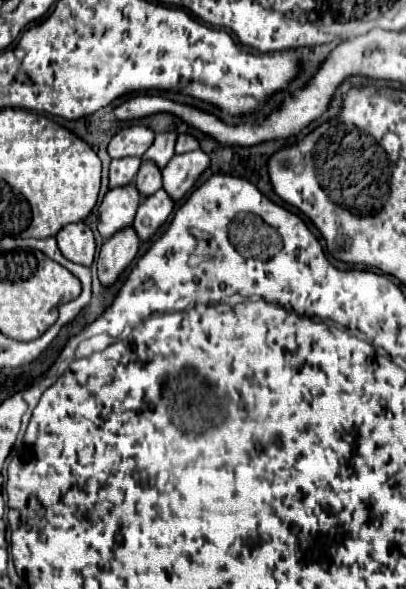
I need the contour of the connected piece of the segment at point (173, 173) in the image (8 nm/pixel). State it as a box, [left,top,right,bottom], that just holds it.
[162,150,210,202]

